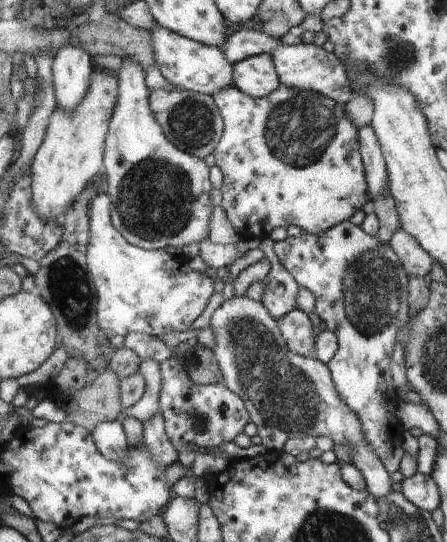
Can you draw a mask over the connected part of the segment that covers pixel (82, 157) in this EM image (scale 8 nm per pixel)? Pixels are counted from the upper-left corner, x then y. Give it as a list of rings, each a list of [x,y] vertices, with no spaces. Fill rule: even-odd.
[[[95,66],[87,92],[75,110],[65,112],[59,106],[53,110],[45,138],[35,152],[31,165],[33,201],[41,216],[55,220],[57,216],[65,214],[75,204],[77,196],[85,190],[89,180],[103,173],[104,147],[107,146],[108,127],[111,126],[118,98],[119,78]]]

